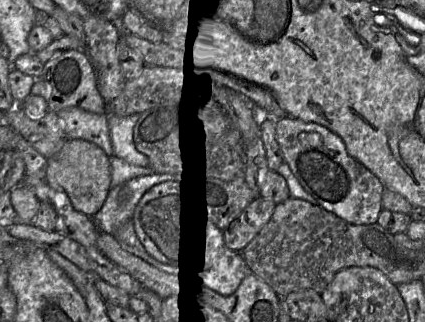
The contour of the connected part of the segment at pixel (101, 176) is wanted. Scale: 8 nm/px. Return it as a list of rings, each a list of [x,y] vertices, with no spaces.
[[[68,139],[61,150],[48,159],[45,181],[52,188],[65,192],[76,211],[93,217],[102,208],[110,190],[110,159],[94,143]]]

